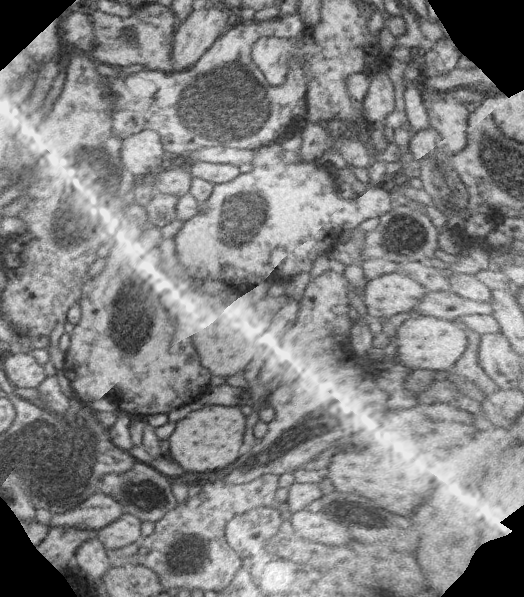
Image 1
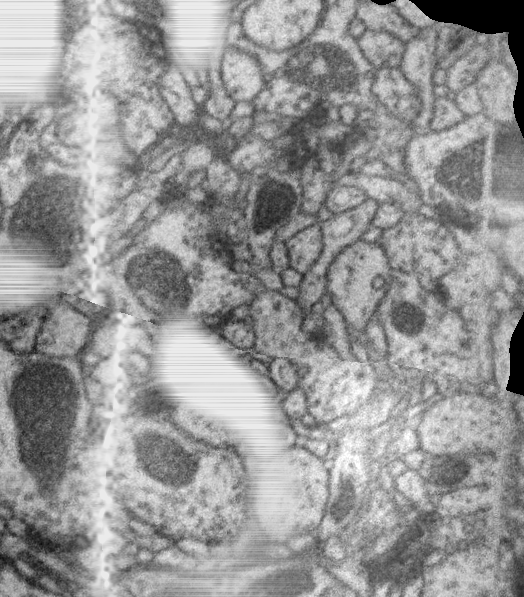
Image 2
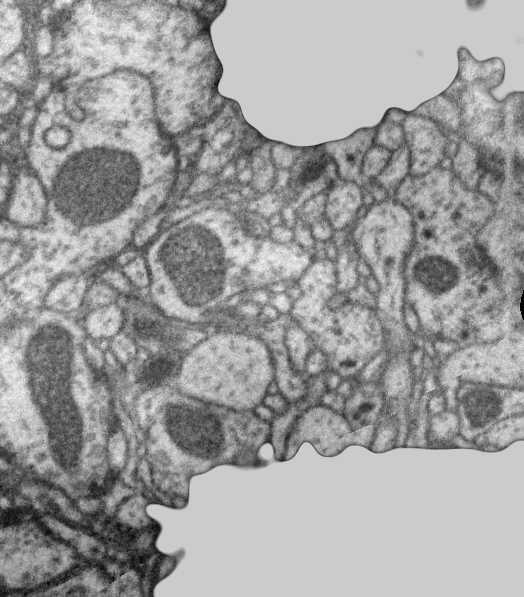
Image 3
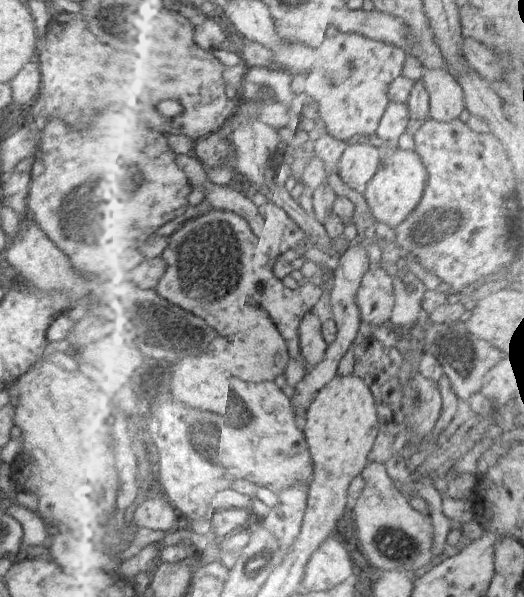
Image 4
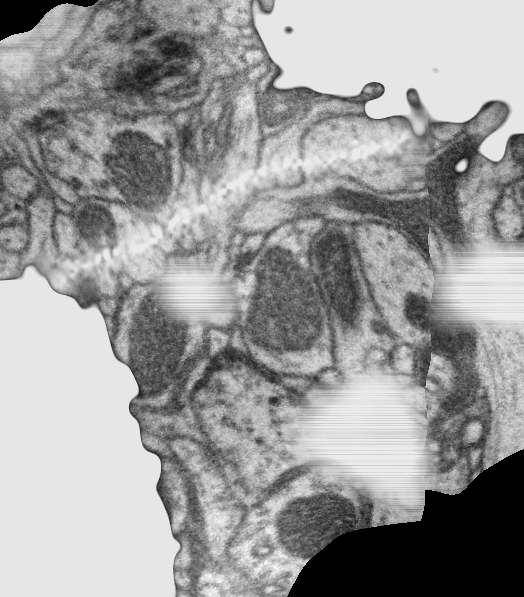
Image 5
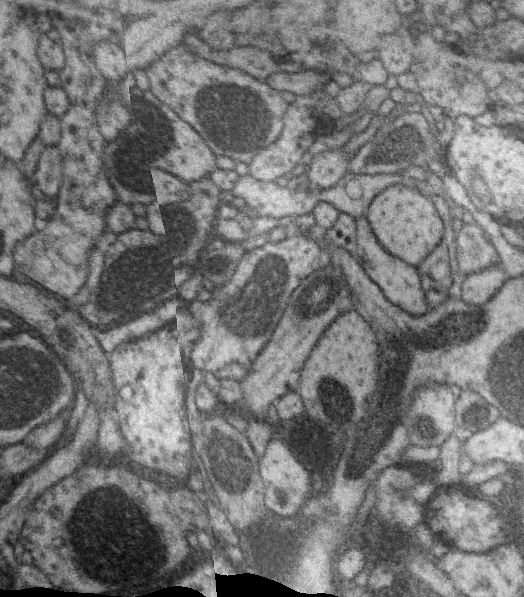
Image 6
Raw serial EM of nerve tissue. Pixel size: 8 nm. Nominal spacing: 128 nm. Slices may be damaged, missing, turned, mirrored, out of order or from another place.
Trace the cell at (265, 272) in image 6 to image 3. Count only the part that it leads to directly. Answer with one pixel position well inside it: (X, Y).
(195, 265)

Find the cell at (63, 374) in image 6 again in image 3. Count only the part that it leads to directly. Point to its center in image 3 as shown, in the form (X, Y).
(96, 41)

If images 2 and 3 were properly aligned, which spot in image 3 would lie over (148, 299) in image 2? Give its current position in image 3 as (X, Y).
(183, 273)

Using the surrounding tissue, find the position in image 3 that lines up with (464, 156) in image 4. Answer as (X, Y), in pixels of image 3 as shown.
(447, 203)

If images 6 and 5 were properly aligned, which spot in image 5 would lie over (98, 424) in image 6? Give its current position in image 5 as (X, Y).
(222, 476)

